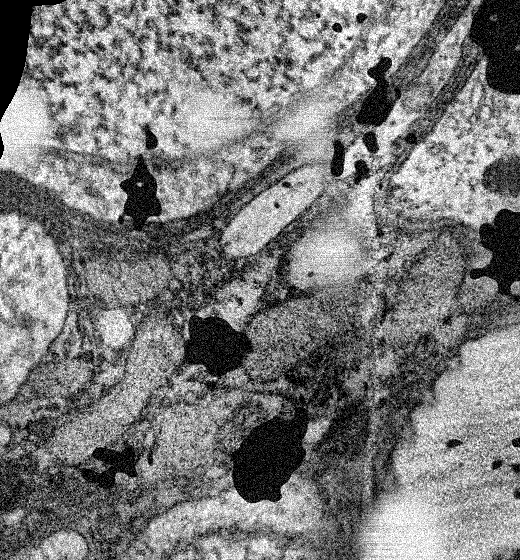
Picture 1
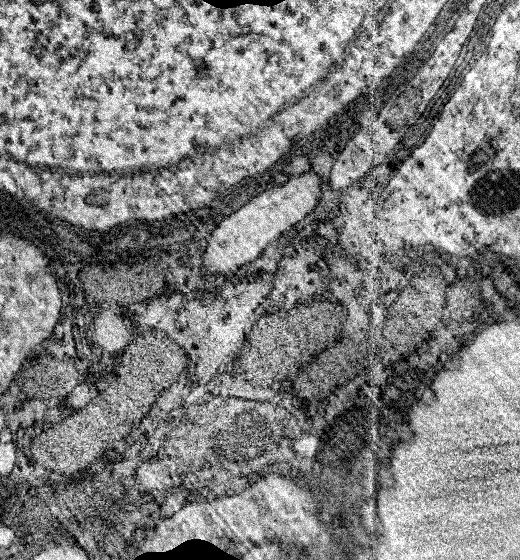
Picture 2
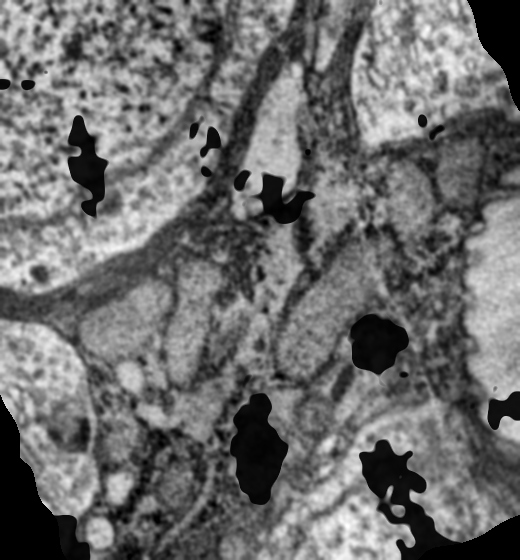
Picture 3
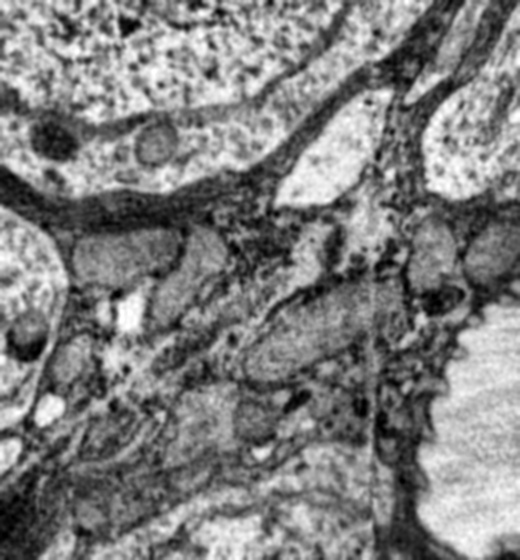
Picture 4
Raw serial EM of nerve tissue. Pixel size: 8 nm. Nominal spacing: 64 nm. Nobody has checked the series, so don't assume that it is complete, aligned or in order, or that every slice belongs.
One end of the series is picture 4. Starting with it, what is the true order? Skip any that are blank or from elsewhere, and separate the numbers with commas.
4, 3, 1, 2

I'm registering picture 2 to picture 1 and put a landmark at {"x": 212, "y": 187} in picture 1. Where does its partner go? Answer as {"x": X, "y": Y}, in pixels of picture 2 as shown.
{"x": 212, "y": 178}

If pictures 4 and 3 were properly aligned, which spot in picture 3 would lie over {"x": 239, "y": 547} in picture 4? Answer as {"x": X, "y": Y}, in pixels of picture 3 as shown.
{"x": 349, "y": 533}

